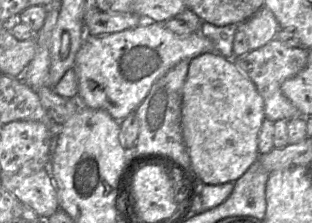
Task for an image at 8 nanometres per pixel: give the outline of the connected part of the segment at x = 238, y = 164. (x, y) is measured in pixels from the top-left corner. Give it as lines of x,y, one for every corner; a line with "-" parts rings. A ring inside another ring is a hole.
212,52
189,60
182,89
181,130
191,170
204,185
234,183
258,159
257,139
265,119
263,99
233,59

